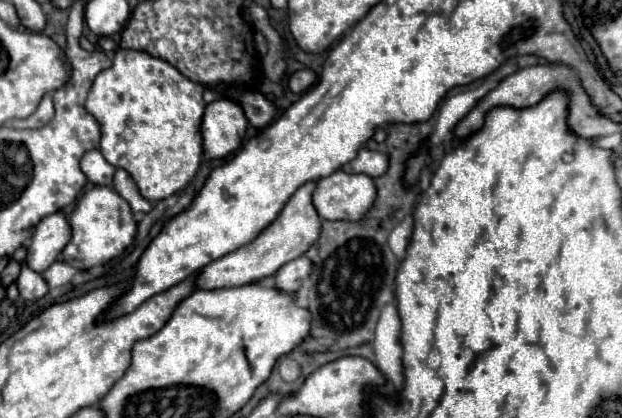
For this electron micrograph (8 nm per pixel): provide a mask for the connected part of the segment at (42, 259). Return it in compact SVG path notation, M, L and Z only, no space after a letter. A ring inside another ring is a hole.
M55 212L51 216L45 216L33 232L27 266L35 272L47 270L57 260L67 242L69 242L69 224L65 220L65 214Z

